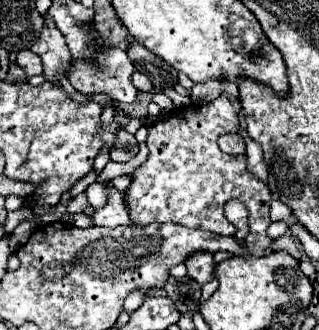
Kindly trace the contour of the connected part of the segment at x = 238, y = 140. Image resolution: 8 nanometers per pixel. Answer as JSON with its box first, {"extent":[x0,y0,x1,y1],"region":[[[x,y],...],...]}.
{"extent":[219,134,245,154],"region":[[[225,134],[219,138],[219,148],[227,154],[245,154],[245,142],[239,134]]]}

